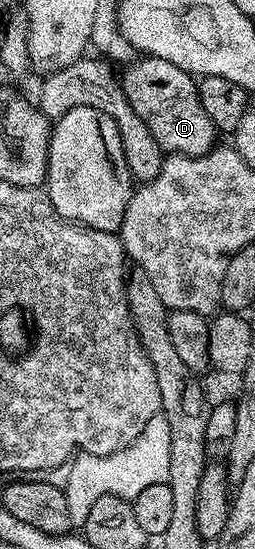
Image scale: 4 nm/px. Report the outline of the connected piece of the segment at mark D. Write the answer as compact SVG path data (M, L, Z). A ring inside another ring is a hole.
M143 56L138 60L126 74L121 74L120 84L132 111L144 119L144 127L152 131L152 139L159 147L180 157L199 157L215 148L214 140L219 140L220 134L200 103L198 81L176 63L168 63L168 59Z

